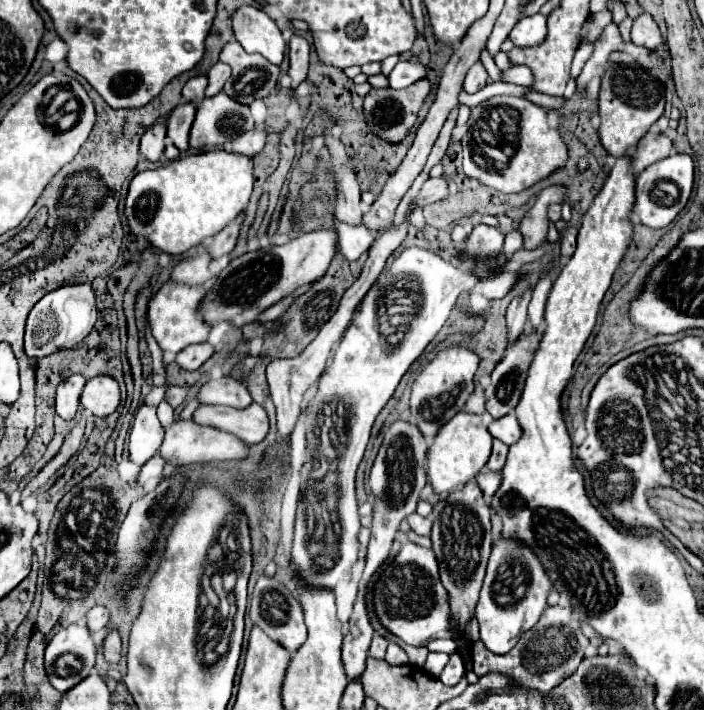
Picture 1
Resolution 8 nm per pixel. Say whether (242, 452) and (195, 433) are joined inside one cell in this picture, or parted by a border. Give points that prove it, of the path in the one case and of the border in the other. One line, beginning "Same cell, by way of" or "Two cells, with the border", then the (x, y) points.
Same cell, by way of (215, 447)

